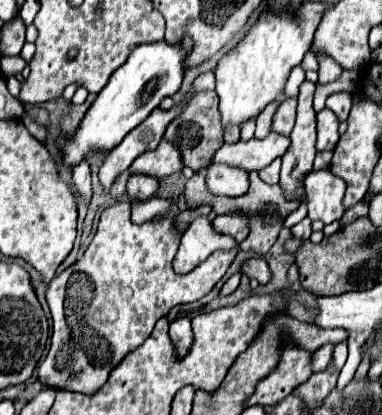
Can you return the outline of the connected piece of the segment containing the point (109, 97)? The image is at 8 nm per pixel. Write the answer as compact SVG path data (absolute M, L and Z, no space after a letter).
M184 37L178 43L168 43L168 41L156 41L156 43L146 43L138 45L126 63L118 67L108 85L100 91L92 107L88 109L86 117L80 123L80 129L76 131L74 137L60 139L62 151L64 151L64 161L66 165L78 165L78 161L86 159L90 151L94 149L114 149L120 145L120 141L134 129L138 127L150 113L160 105L164 97L172 97L184 79L184 59L192 51L192 39Z

